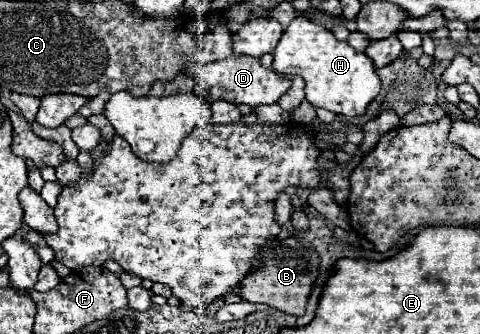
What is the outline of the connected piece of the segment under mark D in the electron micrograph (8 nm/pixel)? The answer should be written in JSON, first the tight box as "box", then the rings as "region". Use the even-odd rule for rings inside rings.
{"box":[193,54,291,106],"region":[[[231,54],[229,58],[207,62],[207,64],[197,64],[193,68],[195,76],[195,94],[199,94],[205,102],[213,100],[229,100],[233,104],[249,104],[249,106],[259,106],[259,104],[273,104],[277,102],[287,90],[291,80],[273,72],[273,68],[263,68],[259,58],[253,56],[243,56],[243,54]]]}

